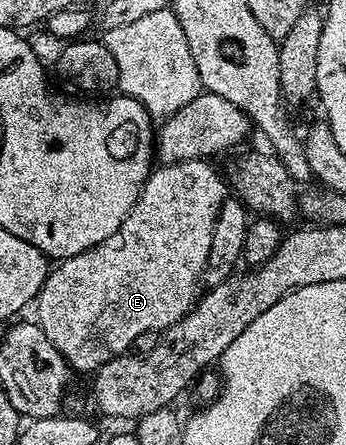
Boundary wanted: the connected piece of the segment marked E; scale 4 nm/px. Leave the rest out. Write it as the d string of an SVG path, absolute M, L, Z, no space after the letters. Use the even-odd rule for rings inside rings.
M206 159L185 161L184 163L174 163L172 165L159 164L144 183L132 211L128 211L124 223L120 223L120 227L111 237L104 239L104 243L100 243L80 255L72 255L59 260L51 268L36 298L36 306L38 305L36 324L44 331L44 335L48 335L48 339L52 339L52 347L56 347L56 351L60 351L60 355L64 355L64 359L70 364L71 370L78 372L79 369L80 372L87 373L87 375L93 374L101 365L108 363L113 357L123 356L133 346L137 337L144 335L144 331L156 331L161 334L169 329L171 325L175 325L189 309L194 308L195 300L200 293L200 282L208 259L208 251L212 247L212 227L216 227L218 212L228 195L227 182L224 177L224 182L222 182L221 175L210 165L213 164Z

